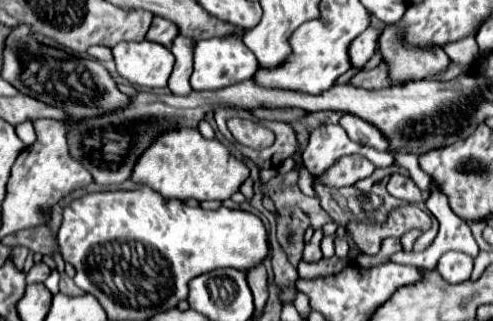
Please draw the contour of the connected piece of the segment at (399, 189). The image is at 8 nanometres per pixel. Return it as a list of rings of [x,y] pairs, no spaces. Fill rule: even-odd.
[[[393,174],[387,182],[387,190],[389,190],[391,196],[395,196],[399,200],[405,200],[409,204],[425,202],[429,198],[429,192],[421,192],[417,188],[417,184],[411,178],[403,176],[403,174]]]

